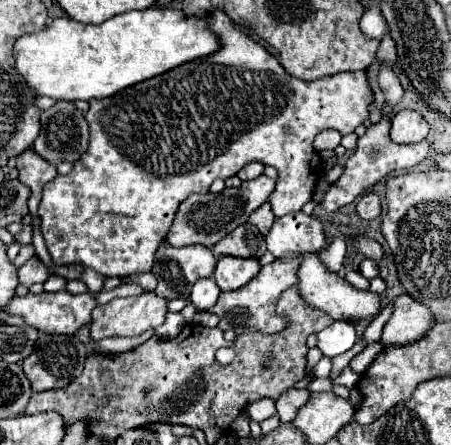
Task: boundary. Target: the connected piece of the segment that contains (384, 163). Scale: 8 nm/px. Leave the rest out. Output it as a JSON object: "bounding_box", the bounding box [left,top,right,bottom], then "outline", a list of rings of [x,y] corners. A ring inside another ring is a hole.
{"bounding_box":[322,116,430,212],"outline":[[[384,116],[378,124],[370,126],[366,130],[366,134],[362,138],[358,138],[358,146],[356,146],[356,152],[346,160],[346,168],[344,168],[344,174],[340,176],[338,182],[330,184],[322,196],[322,208],[326,212],[334,212],[350,202],[354,202],[356,196],[360,196],[362,190],[370,188],[372,184],[376,184],[380,178],[384,178],[386,174],[394,172],[394,170],[402,170],[402,168],[412,168],[416,164],[420,164],[428,152],[430,152],[430,144],[428,142],[422,142],[422,144],[394,144],[388,136],[390,132],[390,116]]]}

